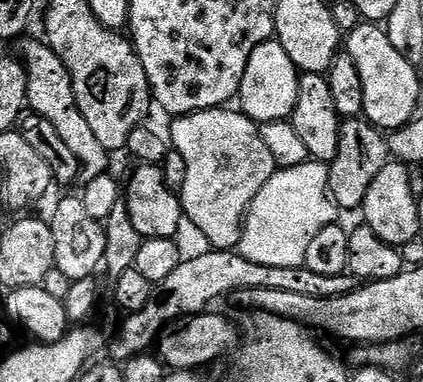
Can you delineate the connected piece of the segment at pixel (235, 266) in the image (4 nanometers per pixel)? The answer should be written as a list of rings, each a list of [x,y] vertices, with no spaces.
[[[212,248],[210,252],[201,255],[198,259],[181,261],[178,267],[174,267],[174,272],[168,278],[155,282],[150,303],[146,303],[142,311],[129,313],[123,318],[124,322],[117,327],[113,337],[111,334],[107,342],[106,353],[117,363],[140,357],[153,348],[157,338],[173,323],[194,317],[197,313],[203,313],[211,306],[208,305],[211,301],[220,301],[231,293],[232,296],[239,294],[242,289],[290,291],[294,295],[310,295],[314,299],[322,299],[334,295],[346,295],[350,291],[359,289],[361,284],[361,281],[351,275],[343,277],[318,275],[315,271],[304,268],[303,265],[266,267],[262,263],[250,263],[250,259],[246,259],[238,251]]]

